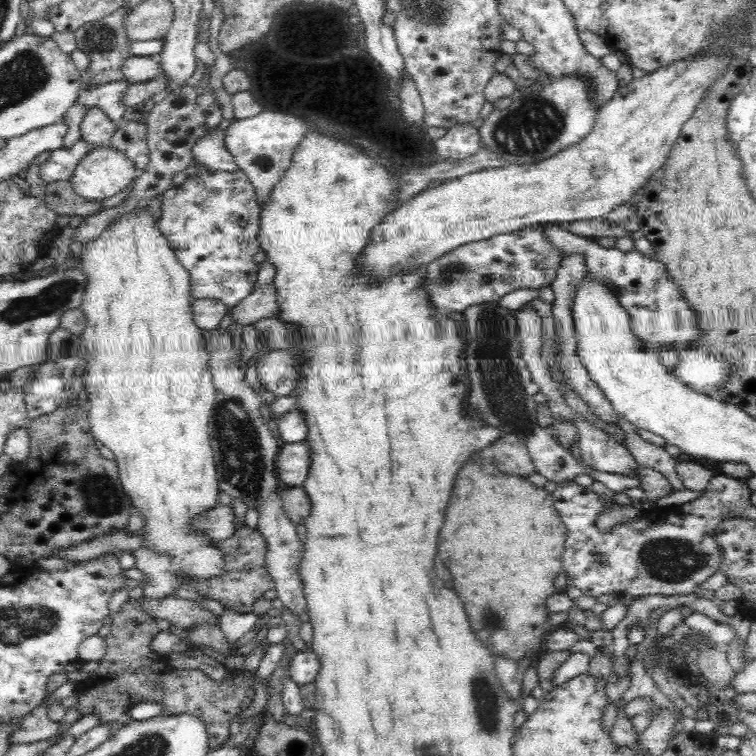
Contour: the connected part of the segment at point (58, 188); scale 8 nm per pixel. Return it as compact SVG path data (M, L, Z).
M53 180L46 183L45 199L48 207L60 216L69 214L71 217L80 215L83 217L98 214L104 209L102 201L93 201L82 198L76 194L70 181Z

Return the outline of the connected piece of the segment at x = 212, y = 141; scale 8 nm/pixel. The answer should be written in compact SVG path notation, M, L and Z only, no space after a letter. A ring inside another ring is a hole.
M217 128L206 132L202 140L192 150L193 158L198 164L204 165L208 170L220 172L238 172L240 169L231 156L230 151L226 148L224 142L224 131Z

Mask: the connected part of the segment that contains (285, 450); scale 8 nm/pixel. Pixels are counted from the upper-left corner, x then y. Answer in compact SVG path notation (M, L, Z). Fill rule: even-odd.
M306 441L283 444L276 458L276 474L281 486L302 487L310 464L310 445Z

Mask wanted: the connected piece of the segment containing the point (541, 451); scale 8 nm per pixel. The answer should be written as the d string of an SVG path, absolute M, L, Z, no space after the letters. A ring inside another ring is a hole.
M498 301L484 302L478 306L470 306L464 310L466 322L466 362L468 362L468 405L473 408L474 415L478 415L480 422L486 426L500 426L504 433L513 433L521 439L529 450L535 471L540 473L548 482L558 484L562 481L572 481L575 476L582 473L592 475L594 480L602 482L610 490L622 493L625 488L642 490L639 478L628 478L619 474L596 472L585 464L582 469L577 458L570 450L558 445L554 437L548 434L536 423L535 395L539 392L538 386L533 382L528 372L526 362L521 356L521 341L517 336L517 321L513 312L498 307ZM524 402L532 402L532 408Z

